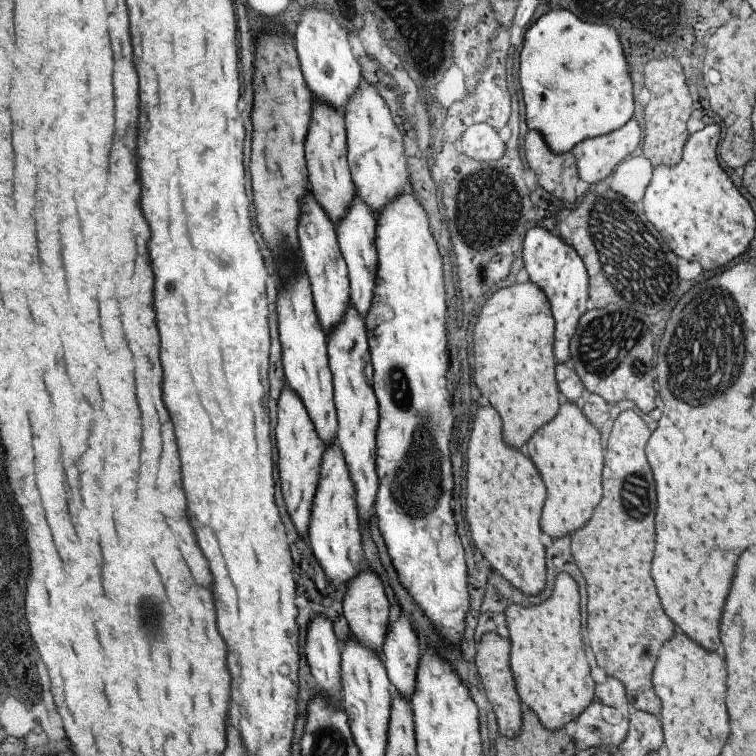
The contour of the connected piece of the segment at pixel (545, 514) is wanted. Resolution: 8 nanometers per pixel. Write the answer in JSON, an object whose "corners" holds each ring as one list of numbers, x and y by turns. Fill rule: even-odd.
{"corners":[[565,402,565,404,559,406,553,420,549,420,545,426,537,428,531,434,525,448,527,448,527,454,533,460,535,468,539,470,541,480,543,480,545,490,547,490,547,498,545,498,541,520,539,520,541,530,556,539,561,534,567,534,569,530,575,530,575,528,579,530,579,526,585,526,585,520,589,518,589,514,593,512,593,508,597,506,597,502,601,498,599,480,601,480,601,466,603,464,601,454,603,450,599,444,599,431,587,422,587,418,583,416,581,409,575,406,575,402,573,404]]}

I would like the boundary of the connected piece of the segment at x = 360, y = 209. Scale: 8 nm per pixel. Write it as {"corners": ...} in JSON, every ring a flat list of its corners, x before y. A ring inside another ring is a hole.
{"corners":[[353,196,351,204,345,210,345,214,341,214,341,220,335,224,339,252,343,257,347,270,348,304,351,304,363,319,369,310,369,304,371,304,373,296,373,286,375,286,377,260,374,243,375,222,373,210,369,210,369,206,365,202,361,202,361,198]]}

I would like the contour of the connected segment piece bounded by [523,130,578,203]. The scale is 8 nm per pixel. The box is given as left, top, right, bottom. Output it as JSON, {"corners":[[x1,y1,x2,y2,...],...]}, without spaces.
{"corners":[[528,130,523,146,525,160,533,170,539,186,557,200,575,202,574,187,578,174,571,151,553,154,536,130]]}

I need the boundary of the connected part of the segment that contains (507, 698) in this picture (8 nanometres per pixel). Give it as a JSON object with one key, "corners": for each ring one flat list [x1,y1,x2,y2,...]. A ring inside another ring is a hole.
{"corners":[[483,634,481,640,477,640,477,652,475,652,475,666,481,676,483,688,487,692,487,700,493,706,493,714,496,718,499,735,507,738,513,738,521,730,522,711,518,694,515,690,513,675,509,666,510,641,495,634]]}

